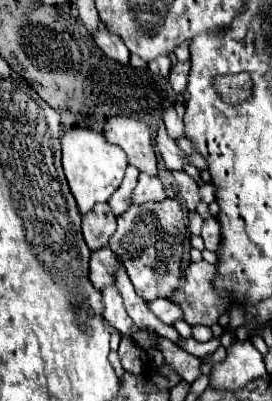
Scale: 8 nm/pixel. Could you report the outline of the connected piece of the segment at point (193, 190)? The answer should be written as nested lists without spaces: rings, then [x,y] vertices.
[[[175,171],[173,177],[175,177],[175,183],[179,185],[179,197],[181,197],[181,201],[185,203],[185,207],[189,211],[195,213],[197,211],[197,205],[201,203],[199,183],[193,177],[189,177],[185,171]]]

